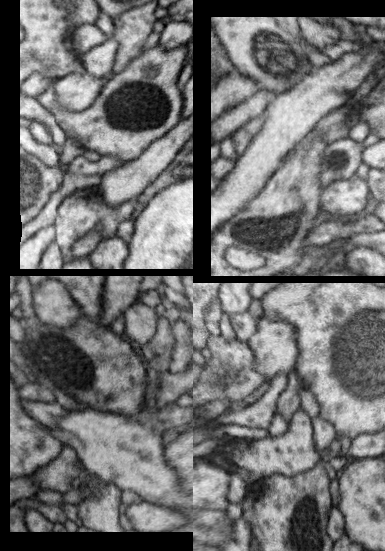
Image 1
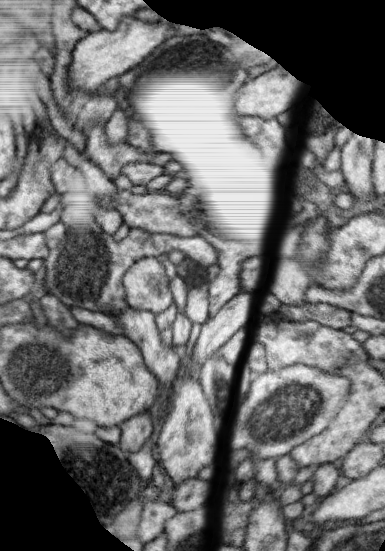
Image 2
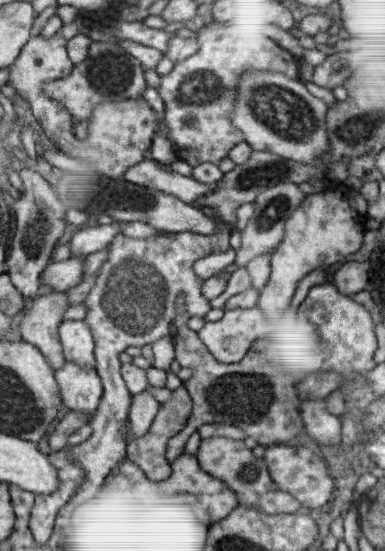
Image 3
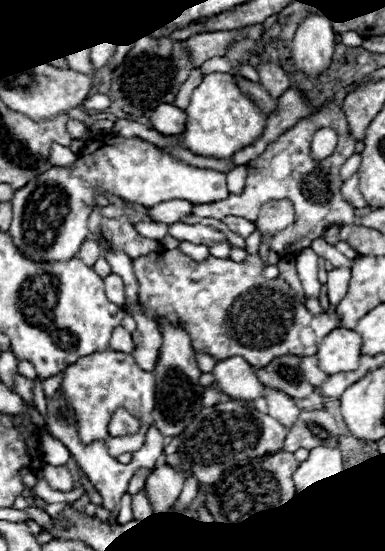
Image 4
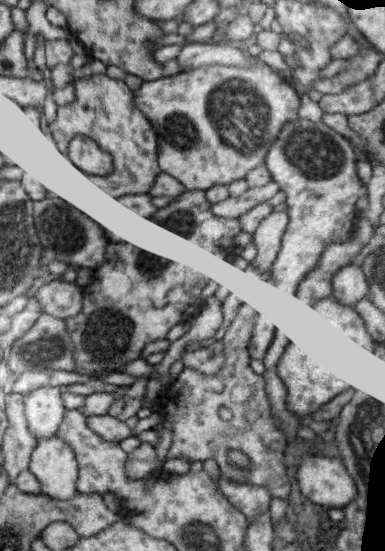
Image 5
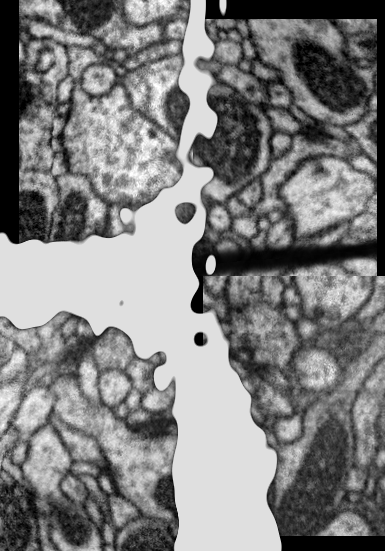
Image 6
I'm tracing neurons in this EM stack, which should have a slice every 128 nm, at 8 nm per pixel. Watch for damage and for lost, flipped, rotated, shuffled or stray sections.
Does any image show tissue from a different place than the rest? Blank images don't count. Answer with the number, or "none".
none

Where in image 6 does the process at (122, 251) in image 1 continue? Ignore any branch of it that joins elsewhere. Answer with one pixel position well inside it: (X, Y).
(37, 407)

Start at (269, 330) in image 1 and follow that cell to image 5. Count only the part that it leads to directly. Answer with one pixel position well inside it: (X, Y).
(315, 162)

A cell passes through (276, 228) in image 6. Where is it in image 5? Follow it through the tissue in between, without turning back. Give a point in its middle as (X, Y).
(268, 237)

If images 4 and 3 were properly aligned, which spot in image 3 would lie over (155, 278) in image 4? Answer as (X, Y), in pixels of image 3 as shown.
(208, 211)

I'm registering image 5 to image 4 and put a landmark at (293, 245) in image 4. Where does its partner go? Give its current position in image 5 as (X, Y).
(164, 399)

